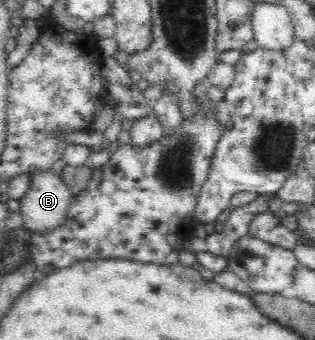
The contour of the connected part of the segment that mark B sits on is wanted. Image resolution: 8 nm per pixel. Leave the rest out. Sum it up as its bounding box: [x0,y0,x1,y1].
[20,169,72,234]

